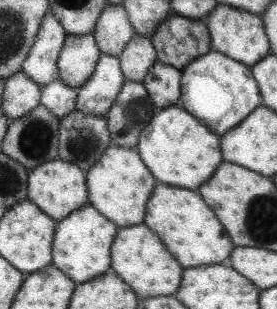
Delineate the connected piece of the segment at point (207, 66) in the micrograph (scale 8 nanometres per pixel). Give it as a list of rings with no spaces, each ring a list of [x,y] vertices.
[[[211,50],[180,70],[180,98],[174,105],[182,107],[217,137],[233,129],[260,104],[260,91],[250,67],[220,52]]]

